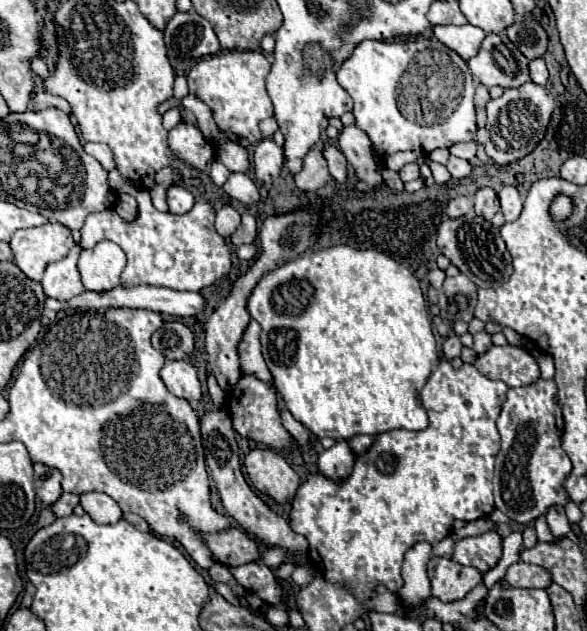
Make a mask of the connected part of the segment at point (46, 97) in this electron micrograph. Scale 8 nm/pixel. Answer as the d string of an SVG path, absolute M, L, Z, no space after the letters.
M37 91L37 93L33 93L33 97L31 97L31 101L29 101L29 111L35 111L35 113L37 113L37 111L41 111L41 109L49 109L49 107L61 109L61 111L65 111L65 113L71 111L69 103L67 103L65 99L61 99L61 97L55 97L55 95L45 93L45 91Z

